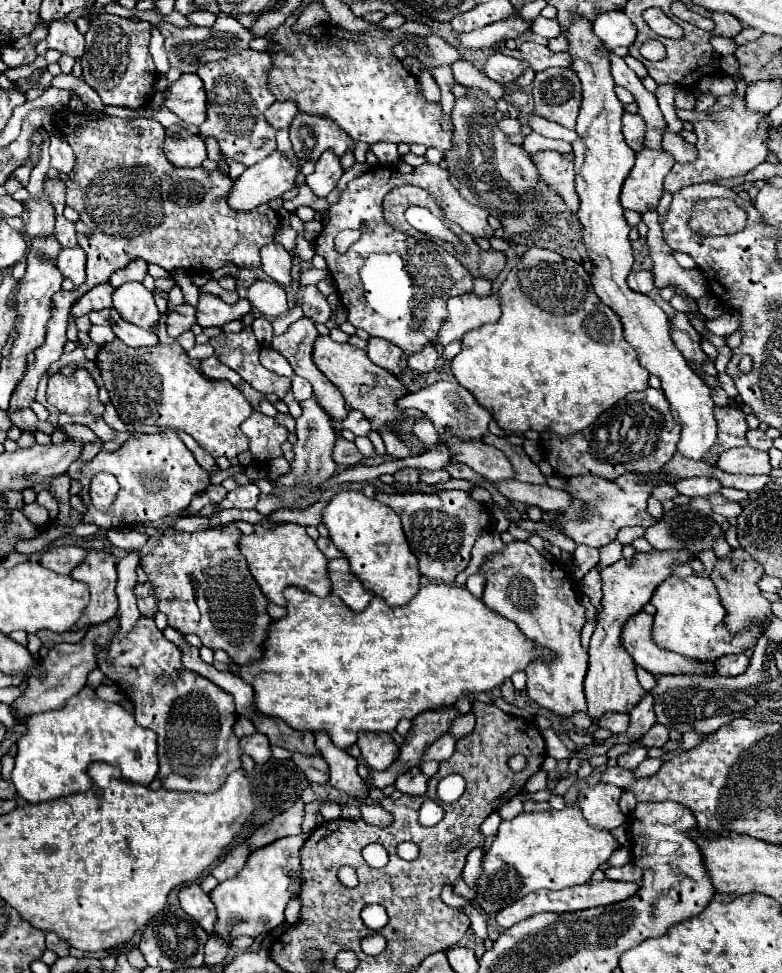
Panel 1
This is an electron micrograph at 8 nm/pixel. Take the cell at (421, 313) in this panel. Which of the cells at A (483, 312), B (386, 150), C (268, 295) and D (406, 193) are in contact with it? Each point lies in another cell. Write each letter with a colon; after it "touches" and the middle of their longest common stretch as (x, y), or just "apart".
A: touches (447, 311)
B: touches (387, 166)
C: apart
D: touches (416, 186)

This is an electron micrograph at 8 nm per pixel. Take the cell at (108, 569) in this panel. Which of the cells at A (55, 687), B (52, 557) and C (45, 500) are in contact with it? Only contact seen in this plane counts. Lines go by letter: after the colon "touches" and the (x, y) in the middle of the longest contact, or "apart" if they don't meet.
A: touches (101, 623)
B: touches (81, 564)
C: apart

